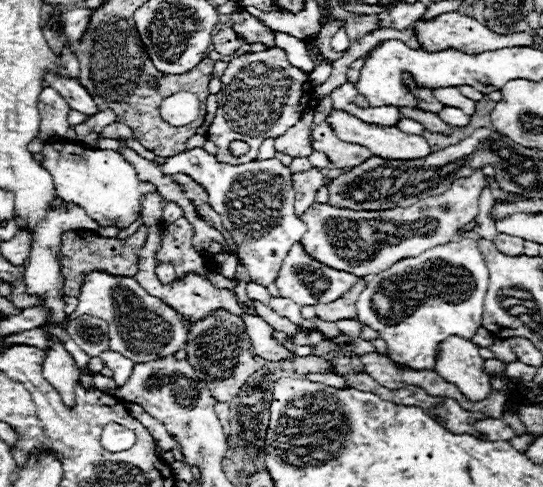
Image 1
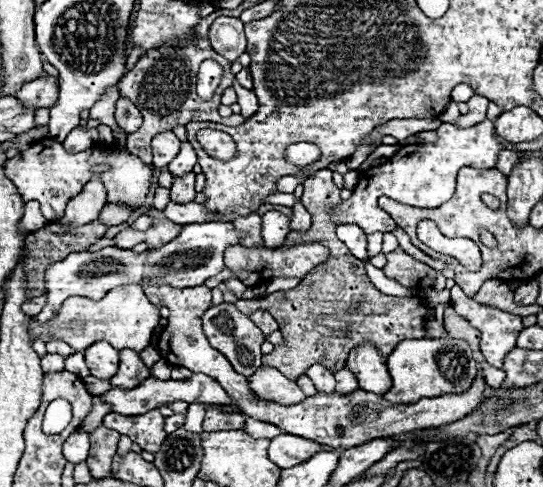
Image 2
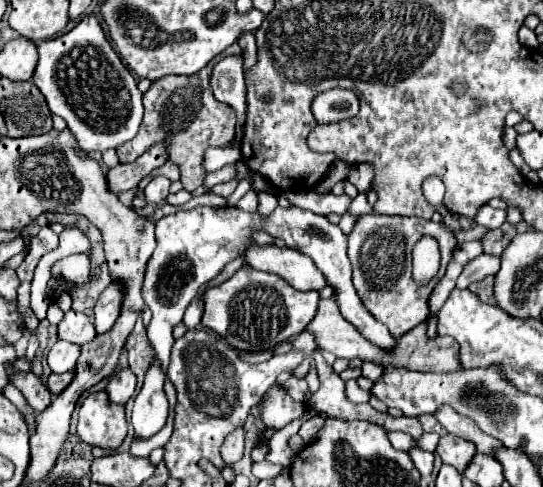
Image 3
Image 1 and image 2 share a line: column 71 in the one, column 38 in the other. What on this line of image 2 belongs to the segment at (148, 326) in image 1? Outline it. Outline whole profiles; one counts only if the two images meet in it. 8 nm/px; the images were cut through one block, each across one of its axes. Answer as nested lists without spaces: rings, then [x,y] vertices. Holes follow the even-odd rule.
[[[202,222],[186,224],[180,234],[162,248],[136,254],[132,250],[106,246],[98,252],[72,252],[62,262],[54,262],[46,270],[48,304],[36,316],[38,322],[50,322],[56,318],[64,300],[70,296],[86,296],[92,300],[102,298],[108,290],[128,284],[168,284],[174,288],[190,288],[204,284],[206,278],[216,276],[224,268],[224,248],[238,242],[238,234],[232,222]]]

